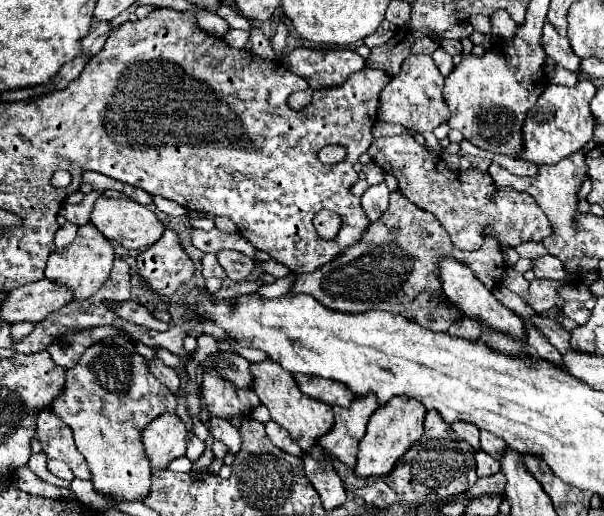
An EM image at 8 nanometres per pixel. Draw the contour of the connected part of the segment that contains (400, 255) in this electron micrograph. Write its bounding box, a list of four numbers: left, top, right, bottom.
[293,192,507,332]

